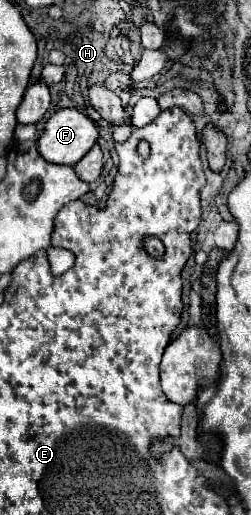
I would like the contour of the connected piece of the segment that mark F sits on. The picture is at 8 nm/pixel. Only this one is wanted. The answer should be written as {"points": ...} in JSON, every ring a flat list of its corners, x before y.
{"points":[[60,109,44,125,38,139,40,155,58,165,76,165,98,141,94,121,78,109]]}

